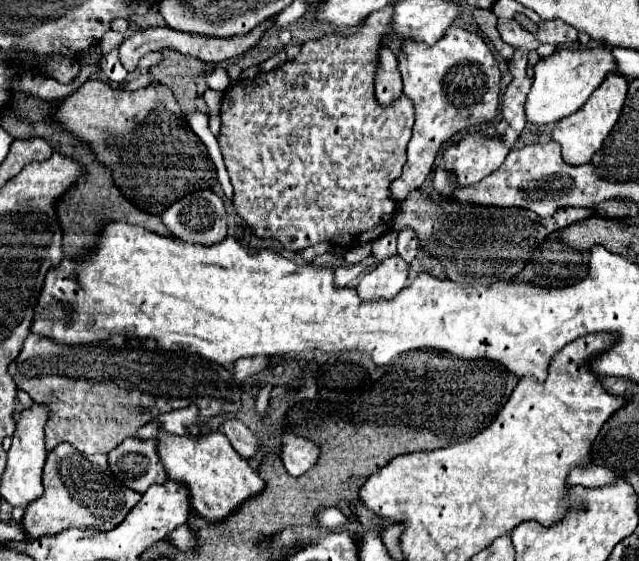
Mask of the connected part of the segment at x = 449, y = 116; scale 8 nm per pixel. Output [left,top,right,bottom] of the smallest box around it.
[389,26,501,204]

